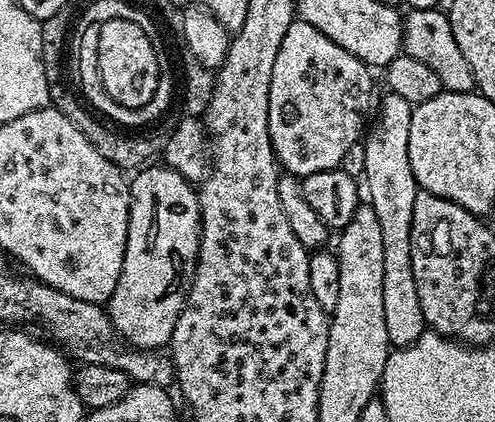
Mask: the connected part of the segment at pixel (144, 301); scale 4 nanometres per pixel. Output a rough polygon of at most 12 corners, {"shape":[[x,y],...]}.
{"shape":[[168,165],[129,186],[109,318],[160,350],[201,249],[196,188]]}

